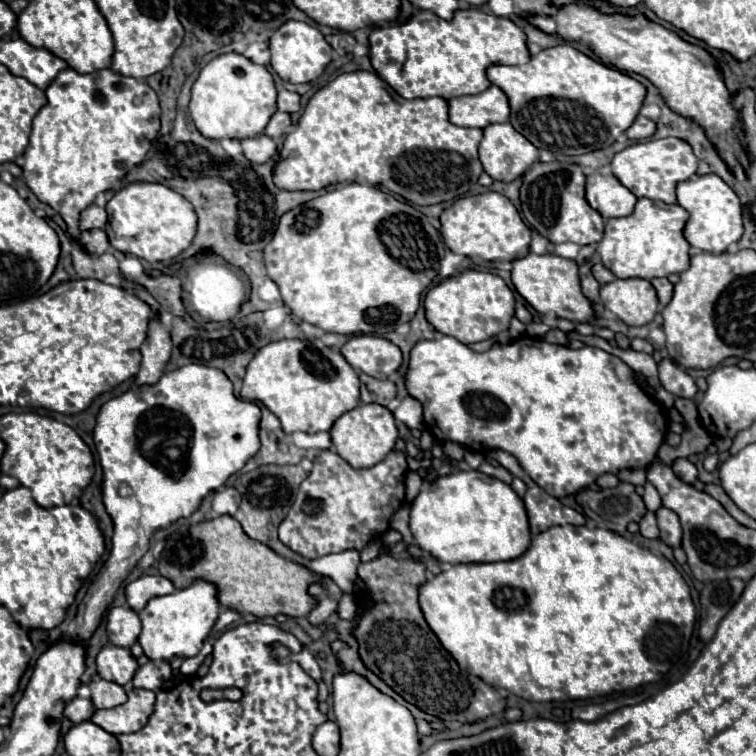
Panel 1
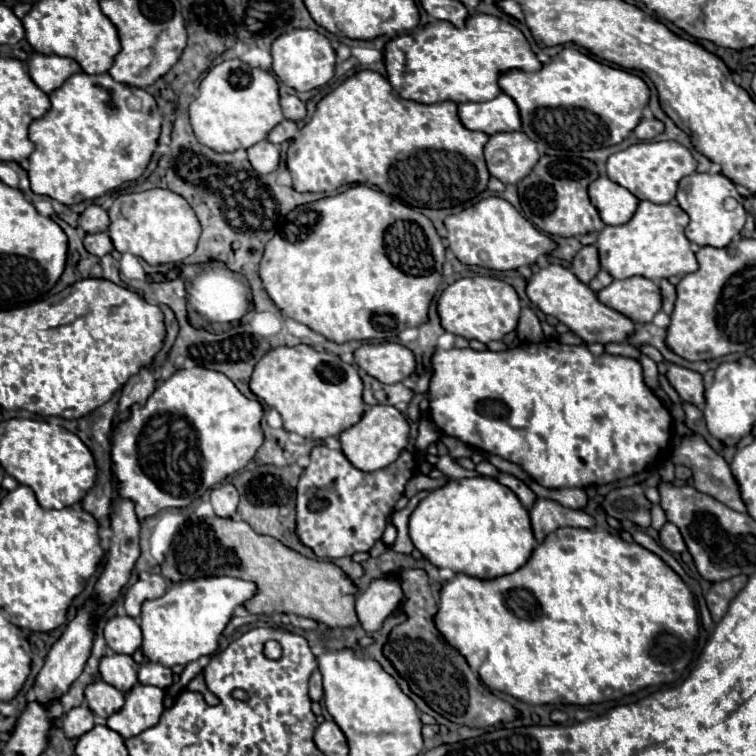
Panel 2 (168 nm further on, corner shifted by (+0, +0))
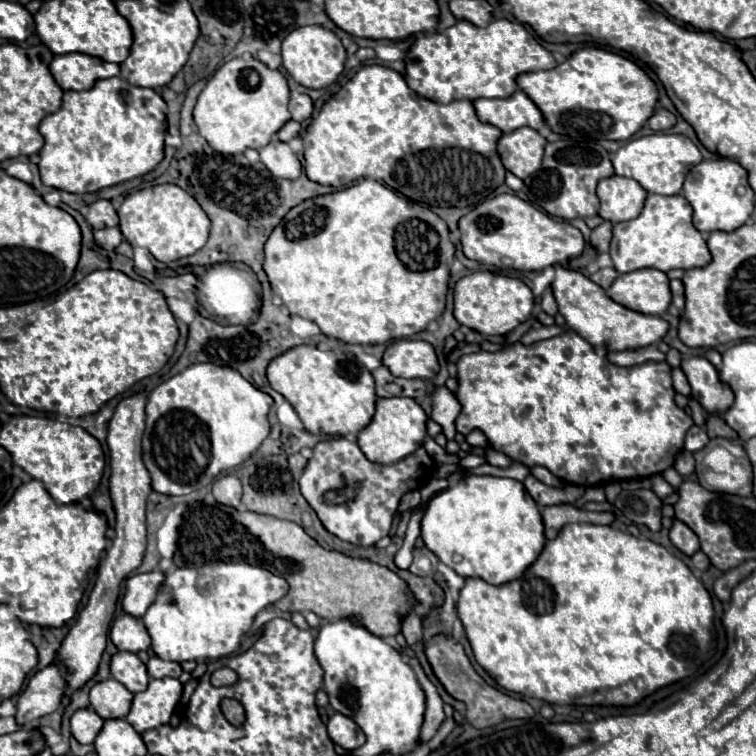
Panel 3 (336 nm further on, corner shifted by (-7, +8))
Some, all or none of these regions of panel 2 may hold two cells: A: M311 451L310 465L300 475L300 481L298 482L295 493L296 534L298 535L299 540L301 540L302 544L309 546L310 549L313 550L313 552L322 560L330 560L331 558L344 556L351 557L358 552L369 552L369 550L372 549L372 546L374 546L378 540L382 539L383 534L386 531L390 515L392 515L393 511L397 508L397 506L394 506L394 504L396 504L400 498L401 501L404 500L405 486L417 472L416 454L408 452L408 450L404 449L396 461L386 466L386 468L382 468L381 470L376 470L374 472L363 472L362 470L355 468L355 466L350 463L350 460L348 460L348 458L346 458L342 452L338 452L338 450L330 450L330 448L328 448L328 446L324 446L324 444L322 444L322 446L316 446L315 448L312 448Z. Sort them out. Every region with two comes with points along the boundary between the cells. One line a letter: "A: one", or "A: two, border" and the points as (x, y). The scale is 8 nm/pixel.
A: one

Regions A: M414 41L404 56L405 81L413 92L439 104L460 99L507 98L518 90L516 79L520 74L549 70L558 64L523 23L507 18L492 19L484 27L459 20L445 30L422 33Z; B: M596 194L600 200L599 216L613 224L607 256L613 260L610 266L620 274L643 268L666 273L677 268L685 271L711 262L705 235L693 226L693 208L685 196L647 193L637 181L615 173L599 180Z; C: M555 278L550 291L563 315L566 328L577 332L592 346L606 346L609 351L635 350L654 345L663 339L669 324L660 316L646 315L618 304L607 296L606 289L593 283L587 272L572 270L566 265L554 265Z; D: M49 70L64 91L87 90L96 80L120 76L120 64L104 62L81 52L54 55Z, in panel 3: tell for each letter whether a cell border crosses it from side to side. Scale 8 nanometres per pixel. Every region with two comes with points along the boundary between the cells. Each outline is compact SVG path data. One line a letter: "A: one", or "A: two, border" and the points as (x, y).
A: one
B: two, border (648, 193), (644, 199), (642, 209), (635, 217), (618, 221), (613, 225)
C: one
D: one

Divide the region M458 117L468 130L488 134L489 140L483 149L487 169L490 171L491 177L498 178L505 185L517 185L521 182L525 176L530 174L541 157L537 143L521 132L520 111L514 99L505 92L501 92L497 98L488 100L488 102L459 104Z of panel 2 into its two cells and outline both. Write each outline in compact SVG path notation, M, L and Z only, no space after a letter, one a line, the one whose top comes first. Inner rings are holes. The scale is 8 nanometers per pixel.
M505 92L488 102L466 102L458 105L458 117L472 131L493 136L500 132L521 131L520 111L513 98Z
M500 132L489 136L483 154L491 177L505 185L517 185L541 157L538 150L537 143L524 132Z

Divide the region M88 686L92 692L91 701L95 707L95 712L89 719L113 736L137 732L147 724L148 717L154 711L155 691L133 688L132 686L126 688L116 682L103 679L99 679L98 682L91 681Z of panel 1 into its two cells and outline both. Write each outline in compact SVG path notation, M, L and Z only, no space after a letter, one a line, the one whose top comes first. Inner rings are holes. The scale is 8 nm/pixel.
M99 679L98 682L88 683L91 693L91 701L95 709L115 708L119 704L124 704L128 700L128 688L109 682L108 680Z
M133 688L127 691L128 700L115 708L95 709L89 719L113 736L137 732L147 724L154 711L155 691Z

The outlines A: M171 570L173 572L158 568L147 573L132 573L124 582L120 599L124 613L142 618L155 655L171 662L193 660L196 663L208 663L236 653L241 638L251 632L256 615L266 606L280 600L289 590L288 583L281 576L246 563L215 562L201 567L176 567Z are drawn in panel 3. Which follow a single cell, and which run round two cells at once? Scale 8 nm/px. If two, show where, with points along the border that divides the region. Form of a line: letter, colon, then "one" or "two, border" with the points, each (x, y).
A: two, border (165, 570), (164, 580), (142, 617)

